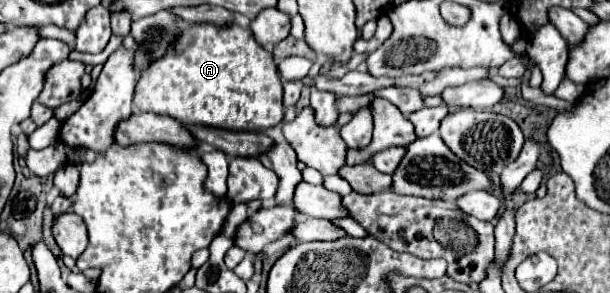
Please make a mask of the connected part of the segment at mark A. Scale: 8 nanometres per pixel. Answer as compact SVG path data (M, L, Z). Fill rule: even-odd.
M193 24L181 32L165 58L141 74L133 104L137 112L171 116L185 126L253 132L281 124L283 84L273 54L255 44L249 28Z

